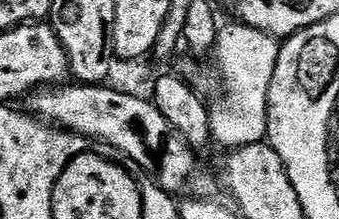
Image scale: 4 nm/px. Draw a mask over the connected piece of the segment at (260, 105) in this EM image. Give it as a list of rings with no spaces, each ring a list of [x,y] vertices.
[[[223,24],[219,28],[216,54],[218,69],[222,72],[222,85],[226,88],[226,99],[210,109],[210,135],[226,151],[260,145],[267,140],[268,91],[272,87],[272,75],[276,75],[281,50],[279,38],[251,25]]]

